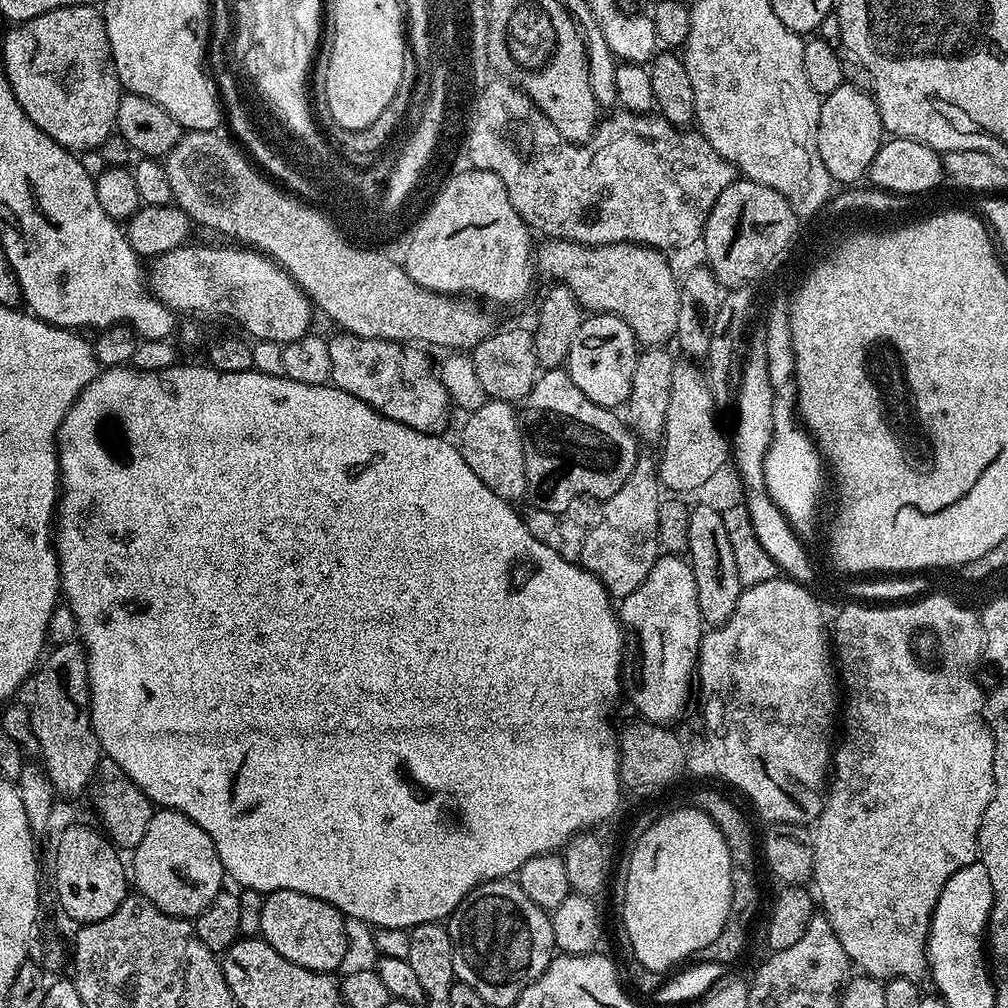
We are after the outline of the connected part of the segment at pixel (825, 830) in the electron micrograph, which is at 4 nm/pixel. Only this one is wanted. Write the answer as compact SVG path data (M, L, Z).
M933 594L925 595L923 598L913 599L911 602L897 602L891 606L869 606L867 603L861 602L848 602L844 609L836 616L836 640L834 636L834 660L838 665L838 676L842 681L842 728L844 724L844 737L839 737L838 743L835 745L832 753L832 759L830 761L830 783L826 788L826 795L824 798L824 808L820 811L820 816L814 822L814 827L810 832L810 839L812 842L812 849L814 850L814 870L812 871L811 883L816 884L814 887L815 895L818 897L818 904L822 907L822 914L830 922L830 926L834 930L834 934L838 934L838 942L842 942L842 950L846 950L849 961L853 965L856 964L860 967L861 973L867 974L881 982L887 982L894 979L896 976L901 976L907 980L913 980L920 982L925 979L928 970L928 953L926 951L928 946L928 927L932 921L932 911L934 906L938 902L938 894L942 894L942 886L946 886L946 882L950 877L953 876L958 870L962 870L962 866L970 866L971 864L977 863L978 860L978 845L980 843L980 827L982 826L982 818L984 817L984 811L986 806L990 806L992 801L992 794L996 790L996 783L994 782L994 738L992 737L992 731L988 729L988 722L984 718L984 706L986 703L986 692L985 689L980 689L970 677L964 672L959 672L956 668L927 668L926 665L920 664L918 657L912 653L912 635L915 632L920 632L925 628L926 631L932 632L934 639L940 643L940 648L945 652L944 660L948 664L964 664L968 660L968 656L963 652L963 648L969 652L972 656L980 656L982 652L982 645L984 642L984 631L980 625L980 617L974 611L971 612L968 608L963 608L960 604L955 604L948 596L932 596Z

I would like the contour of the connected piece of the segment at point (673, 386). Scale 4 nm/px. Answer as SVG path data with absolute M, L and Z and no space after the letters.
M684 358L673 363L670 374L670 406L666 406L666 422L658 456L658 479L672 494L697 490L702 482L716 473L723 464L729 463L730 444L716 425L718 409L708 385L708 377L699 363Z

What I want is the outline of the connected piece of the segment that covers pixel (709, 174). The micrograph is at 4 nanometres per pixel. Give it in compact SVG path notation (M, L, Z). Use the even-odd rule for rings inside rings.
M616 110L609 120L601 119L596 125L596 132L592 135L591 141L587 144L572 144L567 140L564 144L564 162L562 168L554 168L550 164L550 168L544 168L544 159L542 156L536 156L520 164L514 166L509 165L504 168L504 177L502 180L512 180L511 184L506 186L506 190L510 194L510 202L514 206L514 210L518 210L518 214L528 224L529 229L533 233L541 232L544 238L548 240L569 240L575 244L583 244L585 246L599 246L602 244L643 244L645 248L655 248L657 250L669 250L668 248L688 248L692 243L699 241L704 234L706 226L706 218L710 214L710 210L714 210L714 202L718 202L718 194L722 194L722 190L726 190L726 186L730 186L732 181L737 179L738 173L728 160L722 158L722 154L718 154L718 150L714 150L714 146L710 146L710 142L706 142L706 138L701 136L699 131L684 130L659 114L645 114L642 112L625 112Z

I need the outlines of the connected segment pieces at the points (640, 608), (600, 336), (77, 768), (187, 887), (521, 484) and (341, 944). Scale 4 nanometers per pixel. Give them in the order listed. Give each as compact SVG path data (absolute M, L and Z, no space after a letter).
M662 554L654 562L654 570L634 590L634 594L623 597L618 604L618 619L628 637L626 656L630 667L626 672L626 700L637 708L643 719L651 724L675 725L675 720L684 712L688 695L694 692L696 675L696 655L700 649L700 639L704 637L706 625L700 617L698 606L698 586L694 582L694 570L683 555Z
M611 312L592 314L589 317L589 320L588 317L581 319L577 333L570 342L566 370L574 386L578 386L578 390L582 390L590 402L616 410L619 404L621 407L627 401L630 394L638 355L636 336L622 318Z
M65 642L57 644L43 657L38 671L35 673L36 689L32 692L32 729L40 743L38 753L42 761L43 771L48 777L52 788L61 796L76 796L87 789L92 783L92 775L98 766L100 757L100 743L92 729L92 707L88 693L88 653L79 642Z
M173 808L153 811L150 826L146 826L146 834L131 856L130 880L135 891L171 916L200 916L226 884L226 873L210 834Z
M485 399L478 410L467 413L464 429L460 432L458 447L466 466L494 490L502 499L509 502L524 500L528 491L526 466L524 465L524 437L522 424L511 403L507 400Z
M294 890L269 892L263 897L261 930L259 935L282 958L315 972L335 973L348 956L348 928L346 918L325 900L310 898Z

